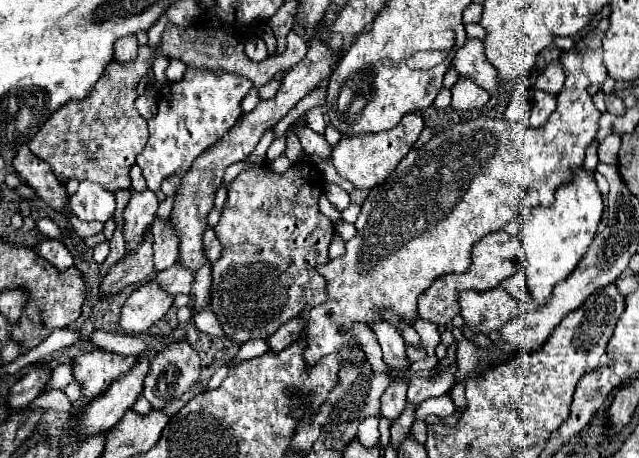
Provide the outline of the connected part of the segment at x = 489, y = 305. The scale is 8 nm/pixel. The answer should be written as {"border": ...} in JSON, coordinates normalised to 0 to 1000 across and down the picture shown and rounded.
{"border":[[[786,627],[757,640],[726,635],[720,644],[720,683],[742,727],[761,731],[767,723],[779,723],[792,701],[817,688],[808,653]]]}

